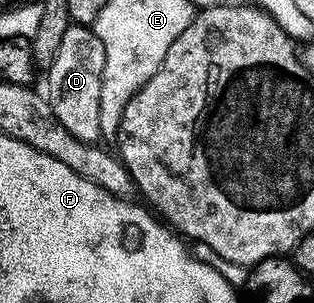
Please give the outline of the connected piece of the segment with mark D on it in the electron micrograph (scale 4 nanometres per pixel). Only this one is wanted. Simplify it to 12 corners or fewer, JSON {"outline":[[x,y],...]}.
{"outline":[[62,30],[47,98],[63,129],[101,139],[103,41]]}

